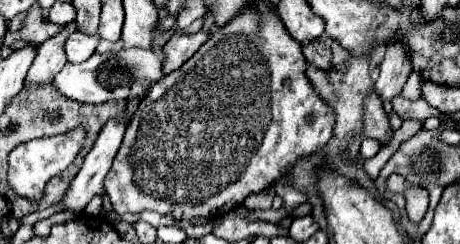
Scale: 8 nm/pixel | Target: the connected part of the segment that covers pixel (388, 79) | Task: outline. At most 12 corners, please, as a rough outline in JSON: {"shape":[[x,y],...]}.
{"shape":[[401,41],[387,47],[375,91],[381,101],[399,95],[413,69]]}

